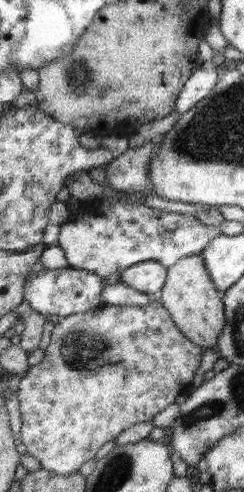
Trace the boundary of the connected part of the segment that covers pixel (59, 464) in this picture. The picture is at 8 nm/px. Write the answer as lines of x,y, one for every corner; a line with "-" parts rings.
160,301
145,306
105,305
91,312
61,317
54,325
42,362
29,367
17,388
22,418
19,434
28,455
33,456
43,469
57,475
77,473
81,464
95,459
97,450
105,442
117,438
134,424
151,422
153,416
173,404
175,398
191,386
203,350
181,332

